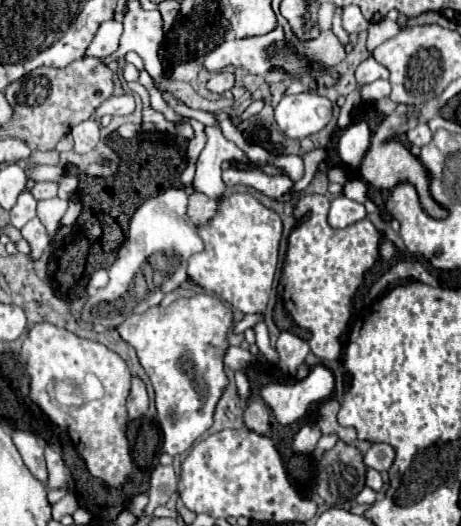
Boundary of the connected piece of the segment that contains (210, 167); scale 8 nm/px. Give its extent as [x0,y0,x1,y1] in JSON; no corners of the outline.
[194,127,282,199]

